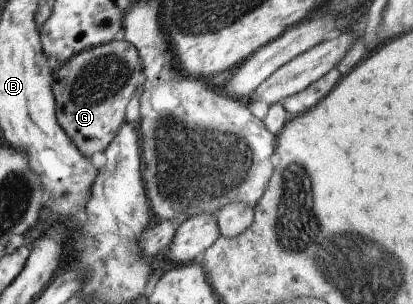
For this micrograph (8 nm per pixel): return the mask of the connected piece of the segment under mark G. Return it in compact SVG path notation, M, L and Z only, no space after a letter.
M110 40L98 46L84 49L68 58L64 64L55 65L52 71L52 94L56 124L68 136L68 140L84 156L104 150L112 138L118 134L120 124L124 122L124 108L130 98L136 94L138 86L144 84L144 73L136 48L125 40Z

